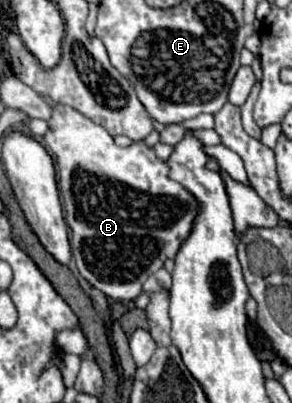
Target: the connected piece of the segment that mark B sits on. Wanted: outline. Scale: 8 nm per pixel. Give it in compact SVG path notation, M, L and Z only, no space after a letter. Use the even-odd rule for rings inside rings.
M57 105L53 109L53 117L49 119L49 131L43 139L45 147L53 151L57 161L59 191L65 205L65 221L73 231L71 251L79 273L107 297L115 301L133 301L143 291L147 277L159 271L165 259L175 259L181 243L193 229L197 201L193 195L189 195L189 191L185 191L185 187L181 187L181 183L169 179L167 161L161 161L153 147L147 147L145 141L133 139L133 145L119 147L115 145L115 137L127 135L111 135L101 125L95 125L91 119L83 117L79 111Z

